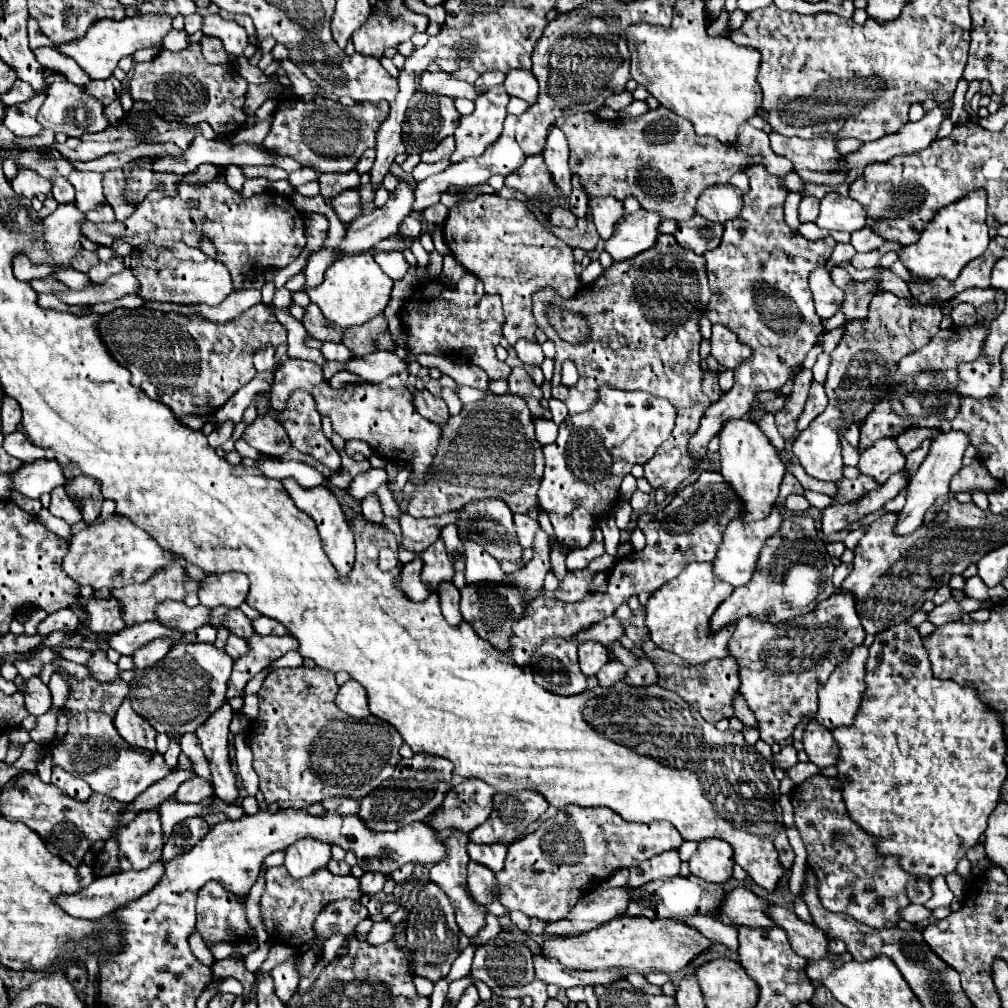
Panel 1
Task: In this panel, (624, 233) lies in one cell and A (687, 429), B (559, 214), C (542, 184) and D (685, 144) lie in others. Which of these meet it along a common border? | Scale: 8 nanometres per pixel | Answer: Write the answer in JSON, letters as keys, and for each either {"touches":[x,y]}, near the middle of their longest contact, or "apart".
{"A":{"touches":[632,258]},"B":"apart","C":"apart","D":{"touches":[651,211]}}

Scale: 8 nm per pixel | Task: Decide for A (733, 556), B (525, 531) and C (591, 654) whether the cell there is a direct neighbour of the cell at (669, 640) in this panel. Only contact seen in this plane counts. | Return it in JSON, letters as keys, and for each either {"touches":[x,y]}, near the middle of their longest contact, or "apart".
{"A":{"touches":[719,578]},"B":"apart","C":"apart"}

